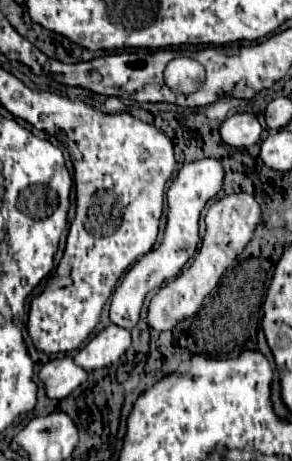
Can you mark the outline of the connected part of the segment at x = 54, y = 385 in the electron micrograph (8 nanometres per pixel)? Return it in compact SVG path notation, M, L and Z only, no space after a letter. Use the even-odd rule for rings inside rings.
M54 358L38 372L38 380L44 384L48 398L66 398L74 388L86 380L88 372L72 362L72 358Z

